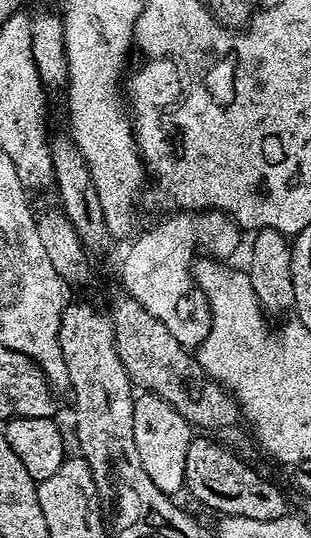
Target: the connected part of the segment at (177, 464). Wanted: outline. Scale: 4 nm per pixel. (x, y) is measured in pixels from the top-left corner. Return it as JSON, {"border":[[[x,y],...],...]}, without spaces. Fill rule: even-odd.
{"border":[[[140,393],[135,399],[133,408],[133,440],[137,440],[137,452],[141,455],[141,464],[145,472],[149,472],[149,480],[161,488],[161,492],[168,496],[175,496],[180,489],[184,489],[187,481],[185,460],[189,456],[189,444],[193,437],[193,427],[186,422],[165,400],[156,394]]]}

